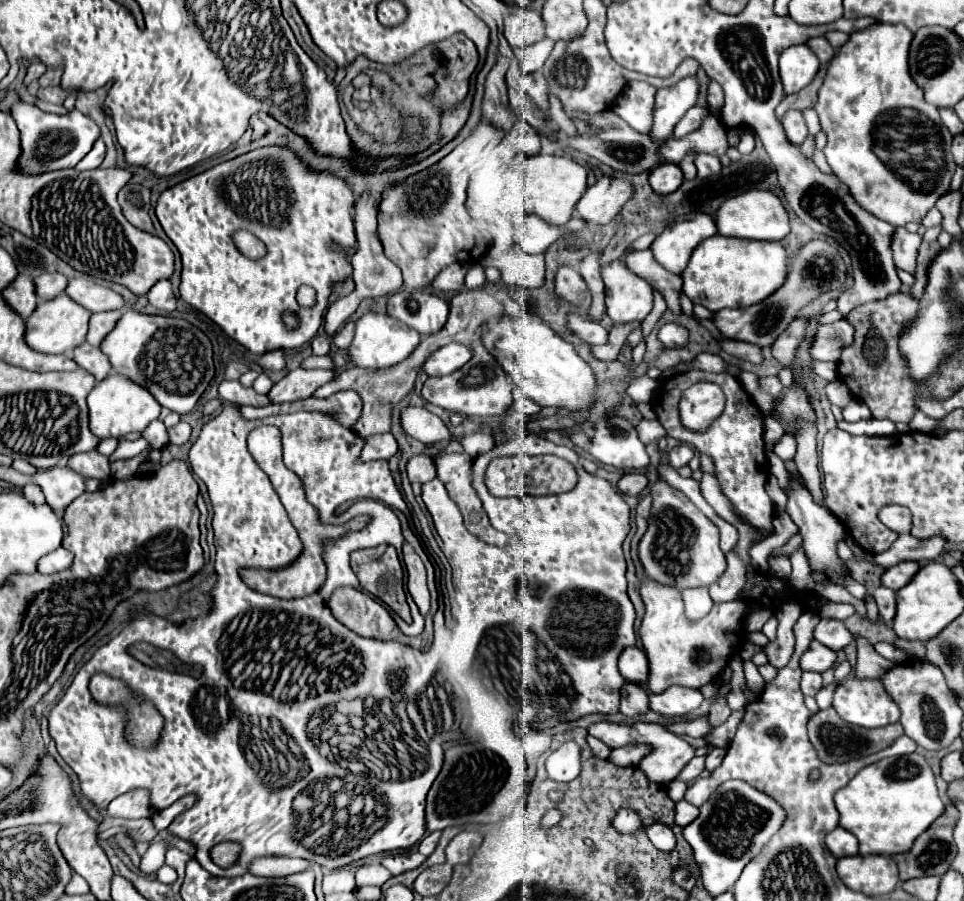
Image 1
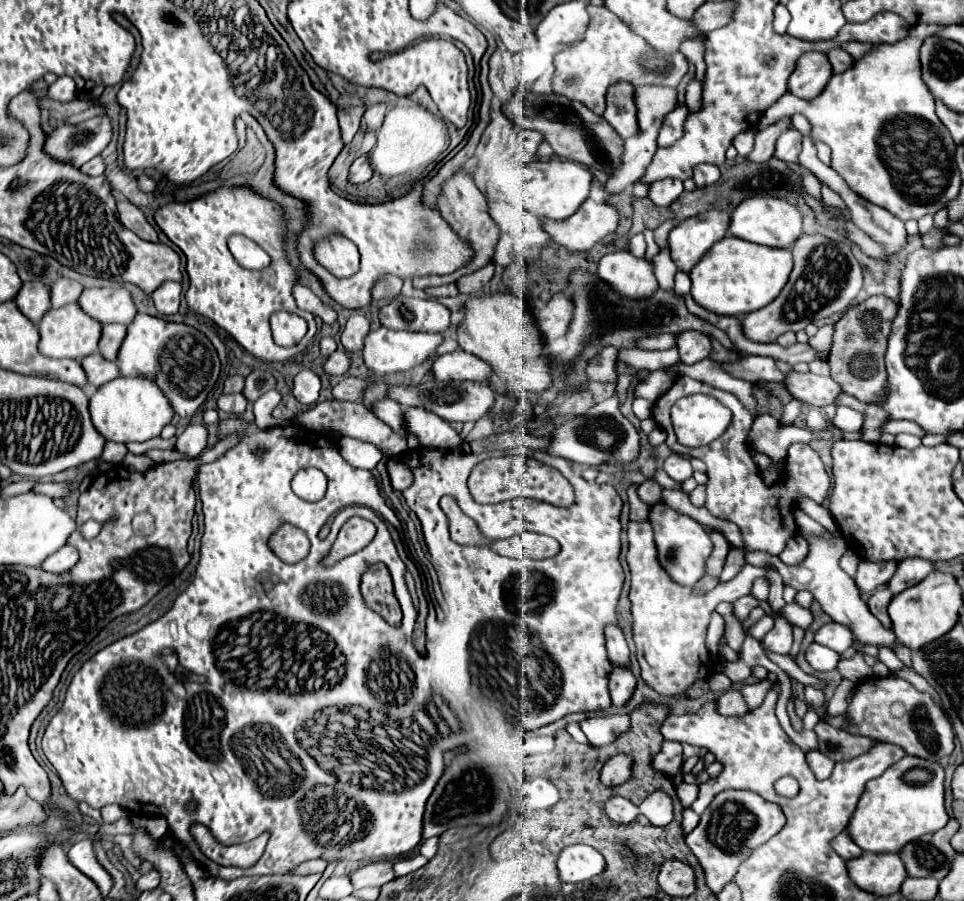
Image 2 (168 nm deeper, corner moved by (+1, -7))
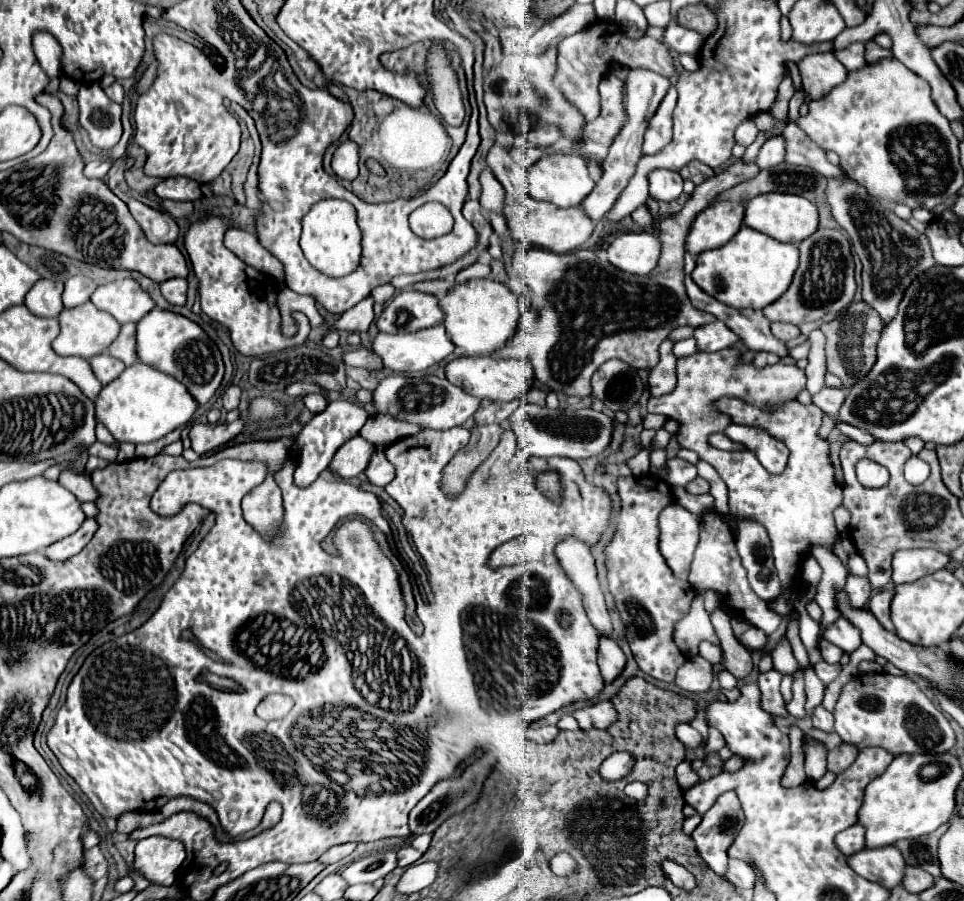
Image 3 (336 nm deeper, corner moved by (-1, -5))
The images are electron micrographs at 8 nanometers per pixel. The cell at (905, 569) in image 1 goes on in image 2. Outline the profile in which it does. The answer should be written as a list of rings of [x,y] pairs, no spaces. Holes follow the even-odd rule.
[[[905,558],[899,562],[895,576],[889,580],[889,590],[893,594],[899,594],[917,582],[921,582],[929,572],[933,572],[933,564],[929,560],[921,558]]]

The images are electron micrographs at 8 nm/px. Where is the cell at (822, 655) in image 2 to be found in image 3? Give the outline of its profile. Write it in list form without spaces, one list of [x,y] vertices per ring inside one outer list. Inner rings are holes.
[[[821,638],[819,646],[821,646],[821,656],[823,656],[823,660],[825,660],[825,662],[829,662],[829,664],[837,664],[837,662],[841,660],[843,650],[841,650],[839,646],[831,644],[831,642],[829,642],[829,640],[825,640],[825,638]]]

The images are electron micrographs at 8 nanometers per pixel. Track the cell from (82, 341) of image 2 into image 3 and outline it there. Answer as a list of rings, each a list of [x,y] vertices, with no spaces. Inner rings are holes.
[[[91,302],[71,310],[63,310],[63,314],[59,314],[59,322],[61,322],[61,334],[53,342],[53,350],[59,356],[81,356],[87,360],[97,354],[103,354],[111,346],[111,342],[119,336],[121,328],[121,324],[111,314],[95,308]]]

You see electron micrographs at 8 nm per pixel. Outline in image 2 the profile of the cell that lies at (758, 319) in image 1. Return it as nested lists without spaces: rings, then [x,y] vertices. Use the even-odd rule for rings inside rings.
[[[821,234],[807,236],[795,240],[793,248],[793,270],[791,276],[781,290],[781,294],[761,310],[749,312],[741,318],[741,328],[747,340],[769,344],[775,342],[785,332],[799,332],[809,322],[817,322],[831,314],[837,314],[853,302],[863,284],[861,266],[851,254],[851,248],[843,242],[831,242]]]

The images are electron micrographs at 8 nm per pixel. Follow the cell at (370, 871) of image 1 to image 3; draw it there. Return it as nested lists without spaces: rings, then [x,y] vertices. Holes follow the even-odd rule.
[[[387,850],[387,852],[379,852],[379,854],[371,854],[355,860],[341,872],[341,876],[349,884],[367,884],[367,882],[385,878],[395,866],[397,866],[395,850]]]

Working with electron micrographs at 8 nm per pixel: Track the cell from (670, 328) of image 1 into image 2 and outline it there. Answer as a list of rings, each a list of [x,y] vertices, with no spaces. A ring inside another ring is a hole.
[[[681,332],[677,336],[677,350],[683,364],[695,364],[709,356],[711,340],[701,332]]]

